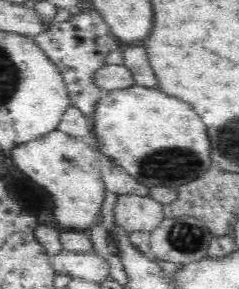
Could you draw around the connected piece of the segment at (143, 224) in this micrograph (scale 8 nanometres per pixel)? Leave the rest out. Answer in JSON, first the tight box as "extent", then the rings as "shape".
{"extent":[113,194,165,233],"shape":[[[136,194],[118,195],[113,210],[114,222],[129,233],[152,232],[165,218],[163,203]]]}

